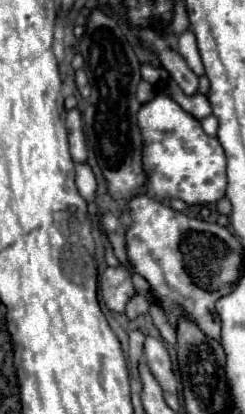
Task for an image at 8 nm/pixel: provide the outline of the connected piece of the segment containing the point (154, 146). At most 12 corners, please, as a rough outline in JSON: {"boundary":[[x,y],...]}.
{"boundary":[[159,91],[139,111],[147,193],[225,195],[217,137]]}

